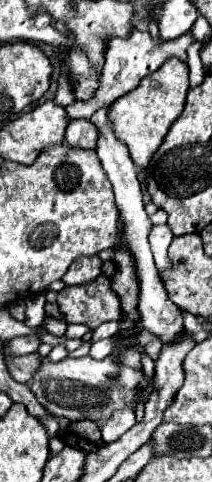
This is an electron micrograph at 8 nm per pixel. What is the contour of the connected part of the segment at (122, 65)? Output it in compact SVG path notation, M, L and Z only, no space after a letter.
M133 30L135 34L131 34L129 38L111 38L107 44L107 54L105 54L105 66L103 66L103 76L99 82L97 92L93 94L93 98L89 98L87 102L77 100L75 104L67 106L67 114L69 118L91 118L99 108L113 104L117 98L125 96L127 92L135 90L141 82L141 78L145 78L147 74L153 74L155 70L159 70L169 58L179 58L181 62L187 62L187 48L195 42L191 32L185 32L183 36L175 38L175 40L161 40L161 38L153 38L149 32L143 30Z

